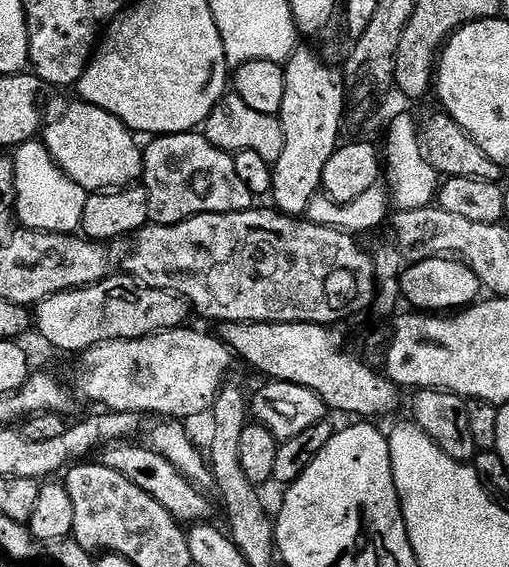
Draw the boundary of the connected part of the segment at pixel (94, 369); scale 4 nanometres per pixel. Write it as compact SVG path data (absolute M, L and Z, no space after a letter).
M187 327L151 332L139 340L106 340L88 348L82 353L83 369L79 372L84 394L113 412L160 412L163 418L184 418L193 415L198 408L206 409L225 383L223 375L231 368L233 353L218 335L210 336Z

